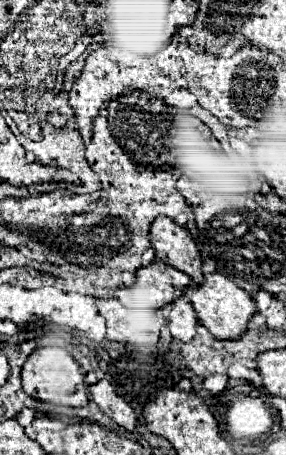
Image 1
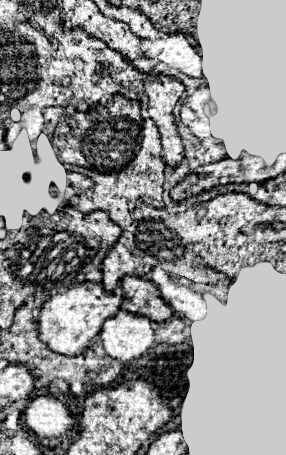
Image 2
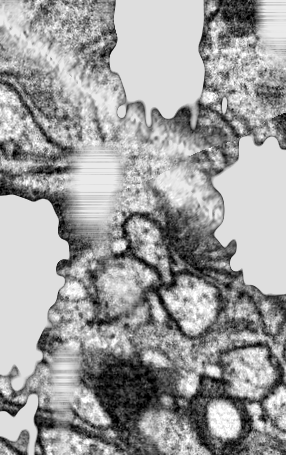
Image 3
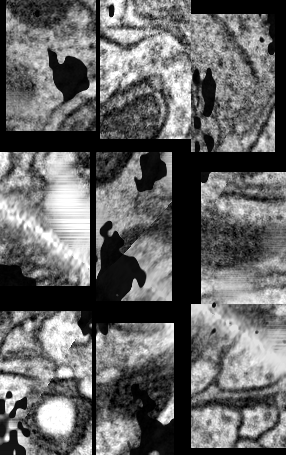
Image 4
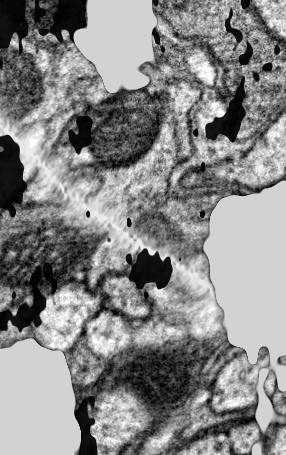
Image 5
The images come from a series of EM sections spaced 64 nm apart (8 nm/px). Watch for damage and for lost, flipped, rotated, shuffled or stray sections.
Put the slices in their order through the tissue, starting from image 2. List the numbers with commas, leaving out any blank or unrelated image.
2, 5, 1, 4, 3

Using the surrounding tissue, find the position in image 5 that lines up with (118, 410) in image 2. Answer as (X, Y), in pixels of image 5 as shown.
(103, 411)

